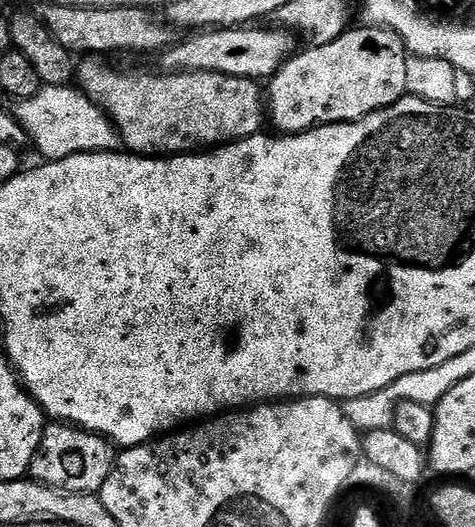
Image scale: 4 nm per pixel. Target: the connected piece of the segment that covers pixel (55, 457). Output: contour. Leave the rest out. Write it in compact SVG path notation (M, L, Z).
M50 424L30 465L29 477L53 490L65 490L68 494L98 494L112 472L115 457L115 447L107 439L77 426Z

